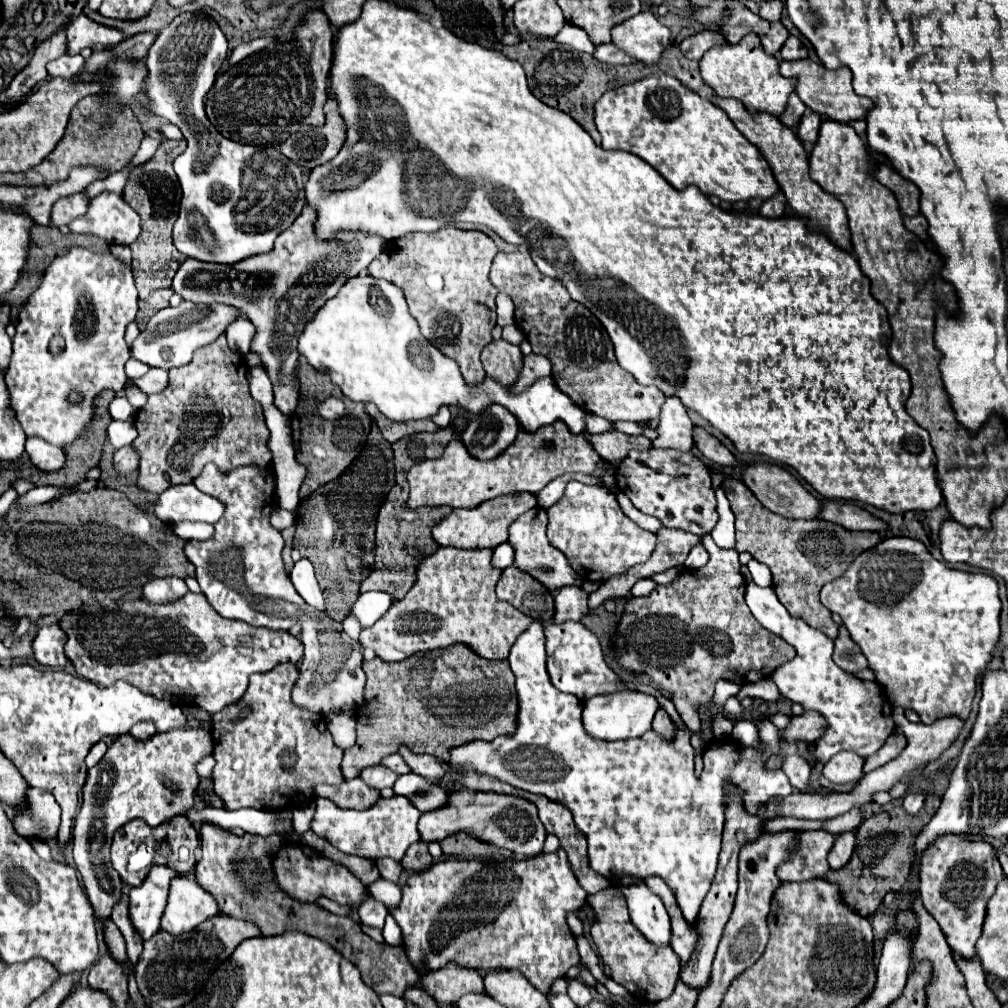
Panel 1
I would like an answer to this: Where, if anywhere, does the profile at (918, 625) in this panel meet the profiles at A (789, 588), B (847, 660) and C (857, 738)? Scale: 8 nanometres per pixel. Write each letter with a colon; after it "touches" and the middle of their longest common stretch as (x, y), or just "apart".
A: touches (843, 574)
B: touches (856, 644)
C: touches (884, 692)

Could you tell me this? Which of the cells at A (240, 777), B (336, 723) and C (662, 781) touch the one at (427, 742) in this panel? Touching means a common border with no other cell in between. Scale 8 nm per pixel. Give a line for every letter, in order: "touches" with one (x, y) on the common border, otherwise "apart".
A: touches (340, 765)
B: touches (355, 732)
C: touches (498, 735)

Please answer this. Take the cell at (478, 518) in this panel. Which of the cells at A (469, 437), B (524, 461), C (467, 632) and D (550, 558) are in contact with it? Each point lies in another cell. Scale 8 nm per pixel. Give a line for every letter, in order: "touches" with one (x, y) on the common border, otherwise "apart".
A: apart
B: touches (495, 497)
C: touches (465, 549)
D: touches (516, 519)

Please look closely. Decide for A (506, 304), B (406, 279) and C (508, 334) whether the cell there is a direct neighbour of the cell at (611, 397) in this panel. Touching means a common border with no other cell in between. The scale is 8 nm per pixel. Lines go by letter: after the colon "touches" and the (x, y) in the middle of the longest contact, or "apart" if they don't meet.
A: touches (512, 302)
B: touches (489, 272)
C: touches (519, 329)

